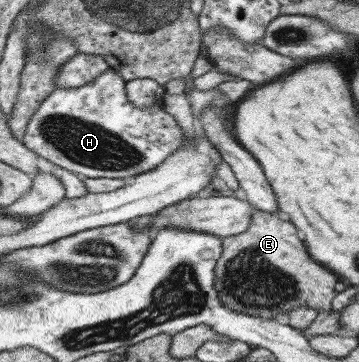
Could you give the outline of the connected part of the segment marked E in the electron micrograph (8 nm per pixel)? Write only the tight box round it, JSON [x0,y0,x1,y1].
[212,210,338,319]

